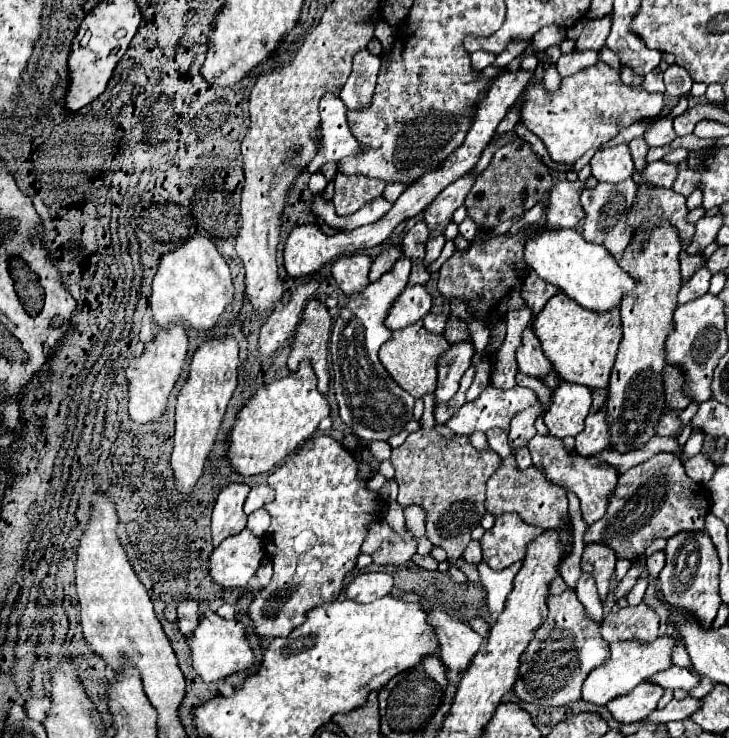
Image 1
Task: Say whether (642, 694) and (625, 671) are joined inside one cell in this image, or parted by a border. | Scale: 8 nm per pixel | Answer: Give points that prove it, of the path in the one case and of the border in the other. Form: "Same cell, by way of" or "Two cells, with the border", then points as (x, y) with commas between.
Two cells, with the border (606, 705), (615, 697), (625, 696), (643, 681), (649, 680)

